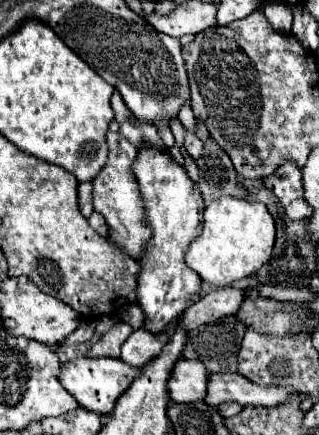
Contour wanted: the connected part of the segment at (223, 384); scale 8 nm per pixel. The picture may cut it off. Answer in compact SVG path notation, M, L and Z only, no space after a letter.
M213 373L209 377L209 389L205 401L213 407L221 403L235 401L239 405L255 405L255 407L277 407L283 401L289 401L297 395L289 387L275 385L257 385L243 377L241 373Z

